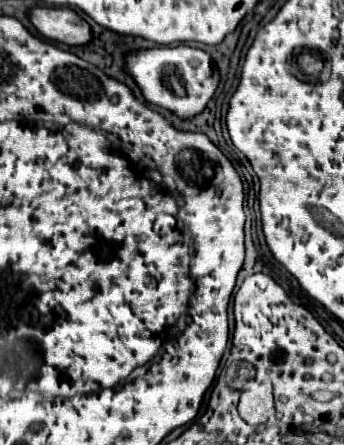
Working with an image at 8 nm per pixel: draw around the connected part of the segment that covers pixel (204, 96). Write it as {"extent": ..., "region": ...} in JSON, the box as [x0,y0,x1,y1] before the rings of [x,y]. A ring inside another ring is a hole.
{"extent":[125,45,217,117],"region":[[[177,45],[177,47],[155,47],[147,51],[139,51],[127,55],[125,59],[129,75],[133,75],[135,83],[141,87],[143,97],[151,105],[159,105],[163,109],[173,111],[177,117],[195,117],[207,105],[217,89],[217,73],[213,73],[211,57],[195,47]]]}

